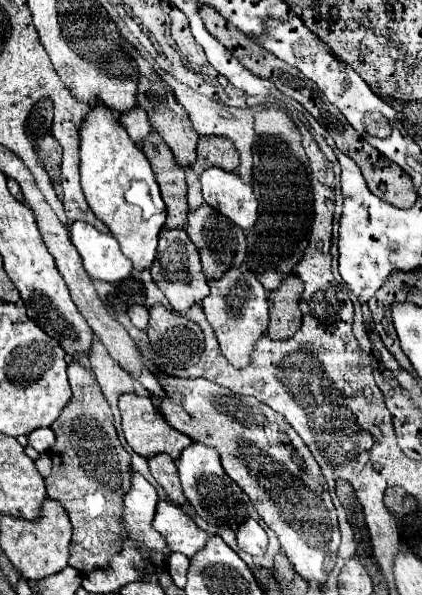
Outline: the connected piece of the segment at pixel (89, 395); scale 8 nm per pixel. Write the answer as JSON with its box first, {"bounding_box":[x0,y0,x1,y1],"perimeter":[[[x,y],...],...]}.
{"bounding_box":[45,359,131,575],"perimeter":[[[77,359],[69,361],[69,383],[73,397],[69,405],[61,411],[61,417],[51,425],[55,433],[55,445],[49,449],[49,457],[53,461],[53,471],[49,477],[45,477],[47,495],[57,499],[69,513],[71,525],[73,525],[73,539],[71,539],[71,557],[69,565],[75,567],[81,575],[91,573],[97,567],[105,567],[115,553],[121,551],[121,539],[125,537],[125,529],[121,527],[121,505],[123,495],[129,491],[129,469],[131,469],[131,457],[123,449],[115,425],[113,415],[109,409],[107,399],[101,393],[101,387],[97,385],[97,379],[93,377],[93,371],[83,367]]]}

